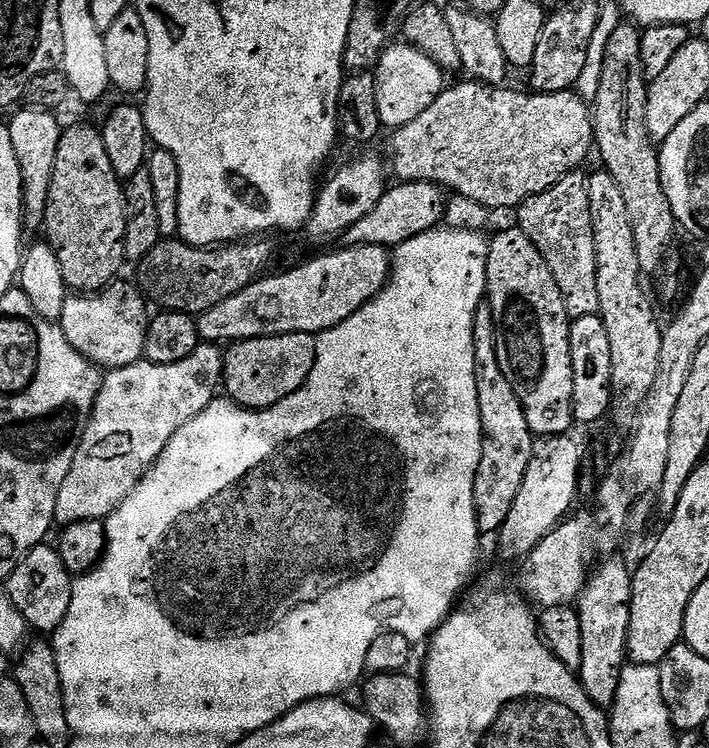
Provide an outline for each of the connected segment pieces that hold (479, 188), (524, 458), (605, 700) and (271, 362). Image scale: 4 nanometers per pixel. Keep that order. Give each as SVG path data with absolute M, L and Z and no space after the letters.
M471 78L463 81L465 84L456 84L445 87L444 93L436 99L426 110L422 110L422 114L418 114L418 118L414 118L414 122L410 122L406 126L395 129L391 133L392 141L388 144L388 156L391 171L396 171L395 179L403 182L405 180L429 180L432 184L439 184L441 188L449 193L465 196L474 202L478 202L484 208L495 210L495 208L512 208L519 209L522 202L526 202L526 198L530 198L534 194L542 194L546 190L550 190L550 186L554 186L568 172L574 172L583 169L585 166L584 159L594 152L594 130L592 129L592 109L589 101L583 100L582 97L576 96L575 91L571 92L555 92L554 94L546 94L545 92L515 92L512 86L489 86L480 83L479 80Z
M491 303L481 304L474 318L474 366L478 382L478 414L482 418L482 458L474 478L474 510L481 533L499 533L500 527L510 518L518 490L522 490L522 478L526 478L526 466L534 450L534 437L530 422L526 422L526 410L510 386L510 378L502 374L498 366L498 342L496 323Z
M612 558L599 561L598 567L589 575L578 601L582 622L582 666L578 670L578 679L588 697L605 710L615 705L618 684L622 682L622 670L629 663L628 635L633 573L633 569L627 568L622 561L608 559Z
M291 332L237 340L223 353L223 358L222 388L232 403L253 410L269 408L282 402L282 398L290 398L290 394L310 378L310 370L314 370L316 361L316 336L311 332Z

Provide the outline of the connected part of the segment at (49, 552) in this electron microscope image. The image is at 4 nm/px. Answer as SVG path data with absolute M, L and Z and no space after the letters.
M51 543L39 544L34 550L18 562L18 566L8 576L6 585L11 602L21 612L22 618L28 623L29 629L40 634L55 633L56 627L66 618L66 610L70 610L70 598L74 578L66 570L59 551L51 548Z

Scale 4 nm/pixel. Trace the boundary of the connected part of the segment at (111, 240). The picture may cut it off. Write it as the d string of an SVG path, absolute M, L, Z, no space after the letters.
M76 124L60 133L58 158L54 158L54 178L44 215L47 243L58 254L62 278L76 294L91 294L107 288L126 264L124 239L128 208L124 205L124 184L106 155L104 133L99 127Z

